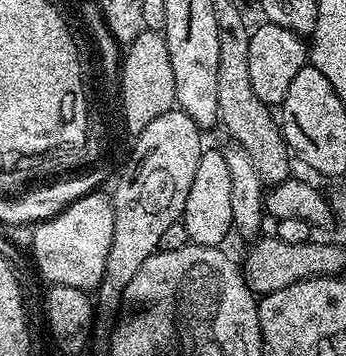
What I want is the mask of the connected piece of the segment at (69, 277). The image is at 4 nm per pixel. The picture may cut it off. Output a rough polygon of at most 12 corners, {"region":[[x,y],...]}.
{"region":[[94,190],[34,229],[47,276],[95,290],[114,238]]}

